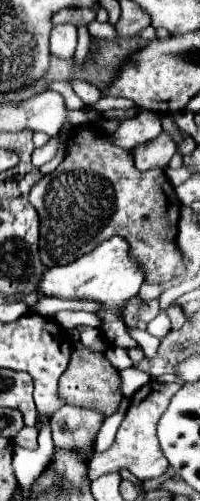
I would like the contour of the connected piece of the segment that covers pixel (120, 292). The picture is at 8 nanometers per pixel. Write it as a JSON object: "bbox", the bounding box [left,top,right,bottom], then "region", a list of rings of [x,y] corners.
{"bbox":[36,237,144,347],"region":[[[110,237],[108,241],[100,243],[92,253],[78,257],[70,265],[60,265],[60,267],[50,267],[46,273],[42,273],[36,291],[46,297],[58,297],[58,299],[76,299],[76,301],[96,301],[100,303],[100,311],[96,313],[102,321],[100,333],[104,335],[106,343],[110,347],[136,347],[138,343],[130,337],[128,327],[124,323],[124,313],[126,305],[138,295],[138,289],[142,285],[144,277],[138,265],[130,257],[128,243],[122,241],[122,237]]]}

